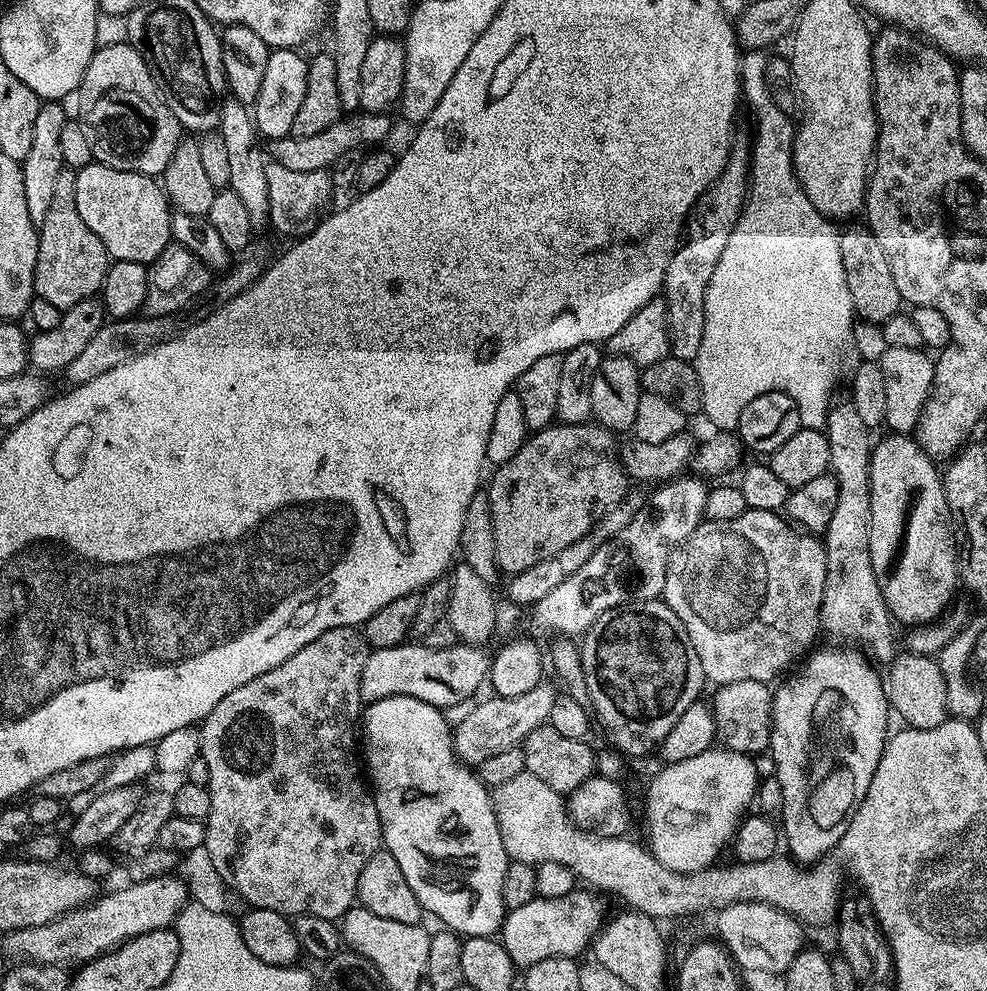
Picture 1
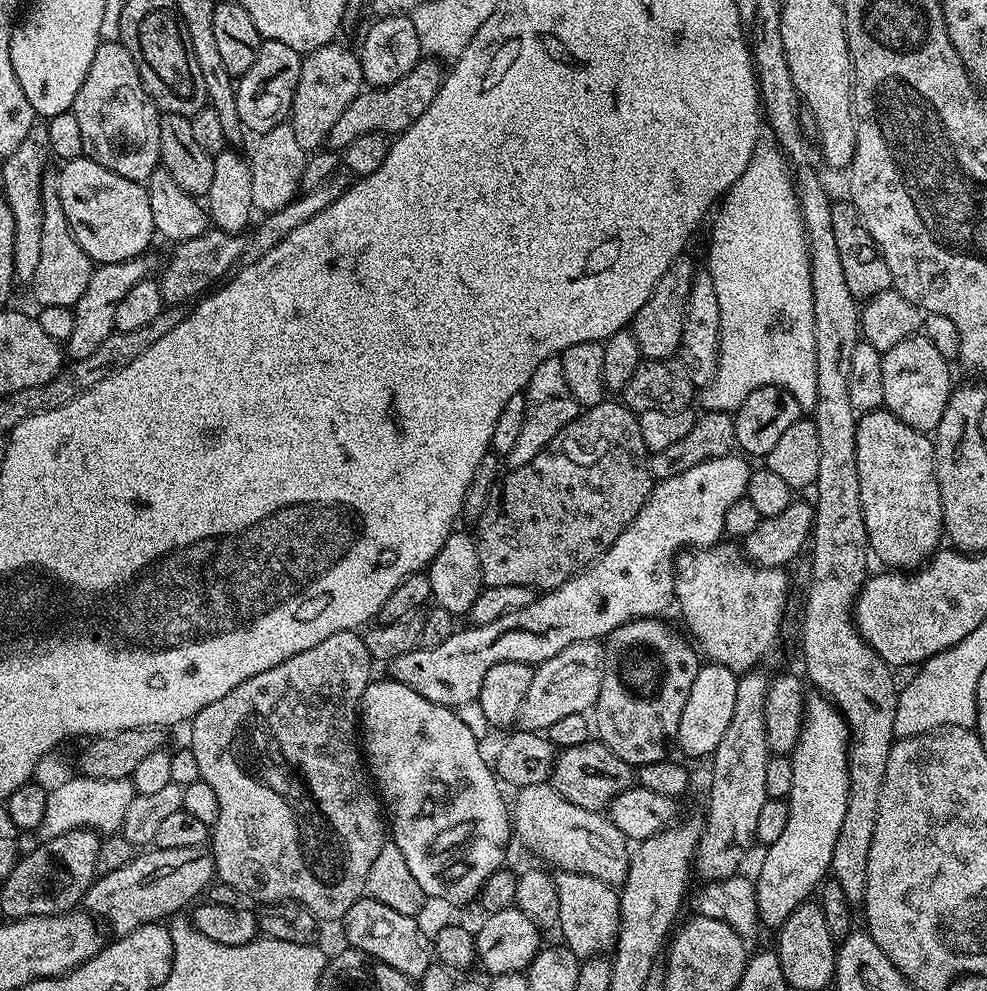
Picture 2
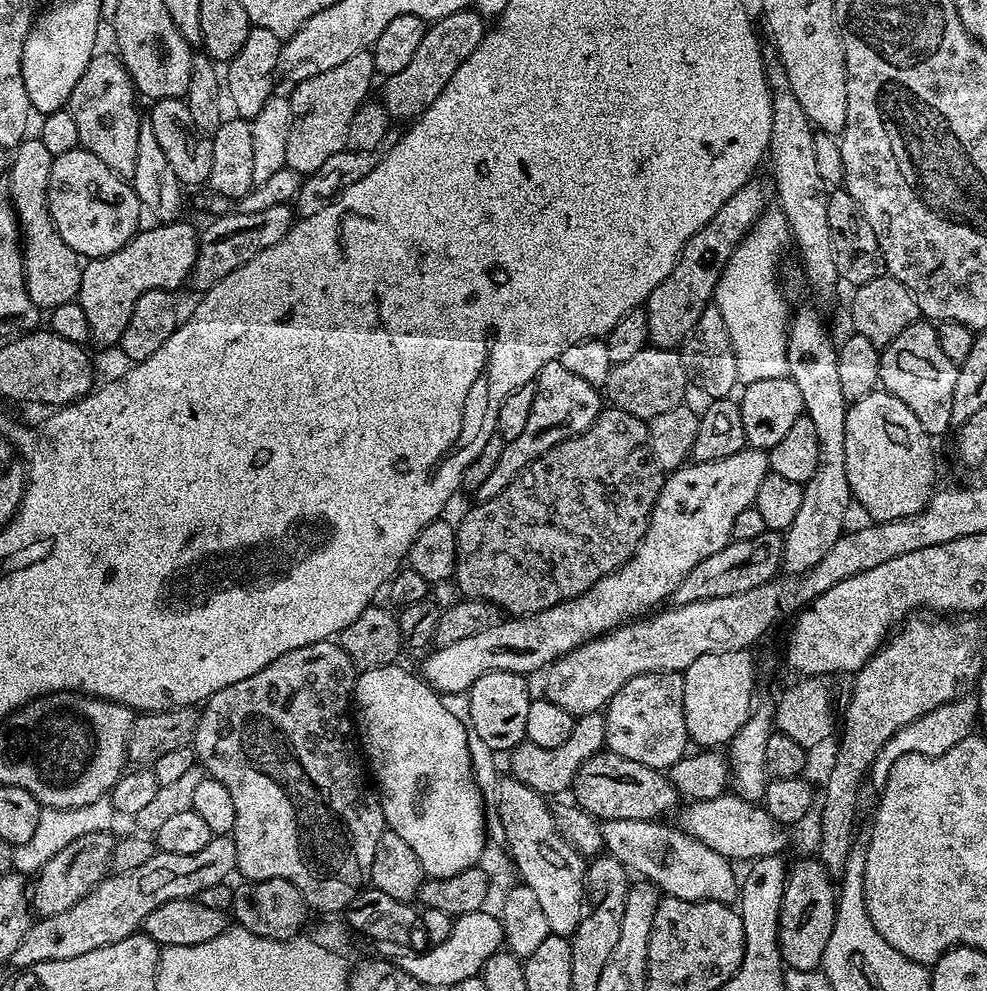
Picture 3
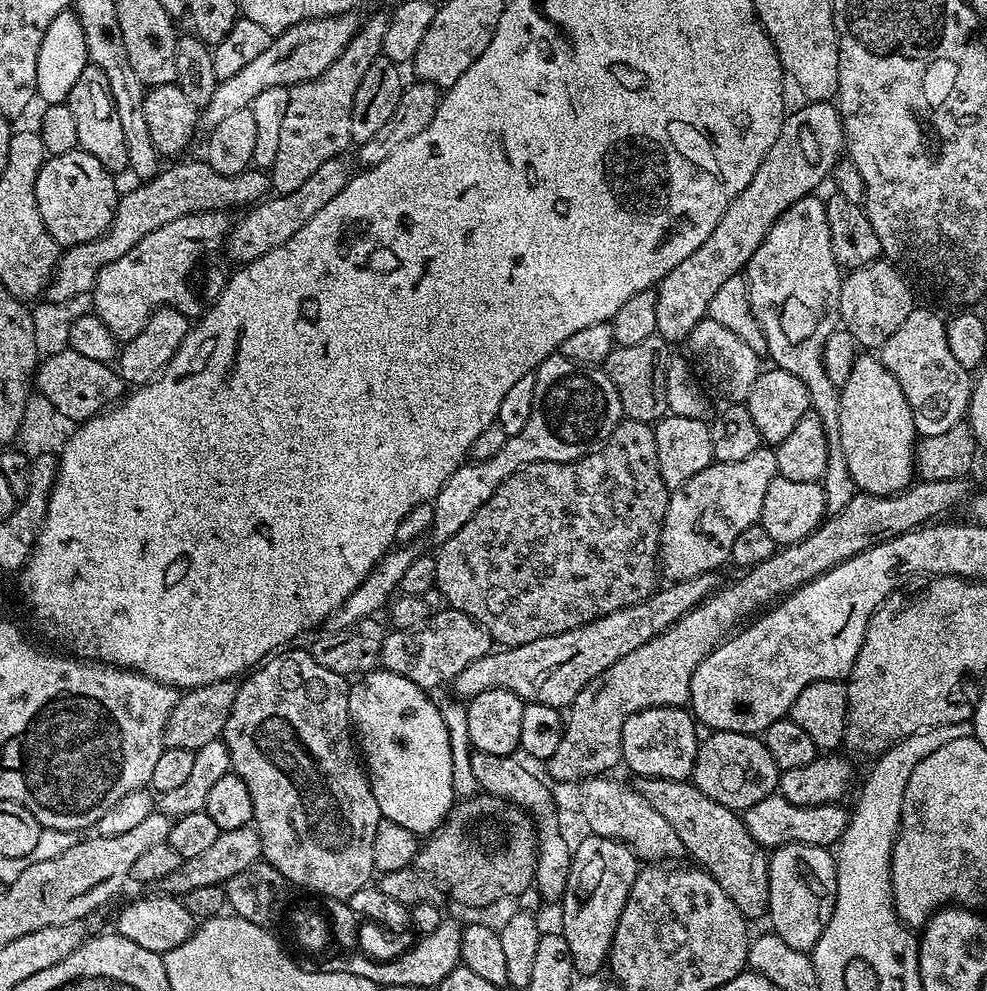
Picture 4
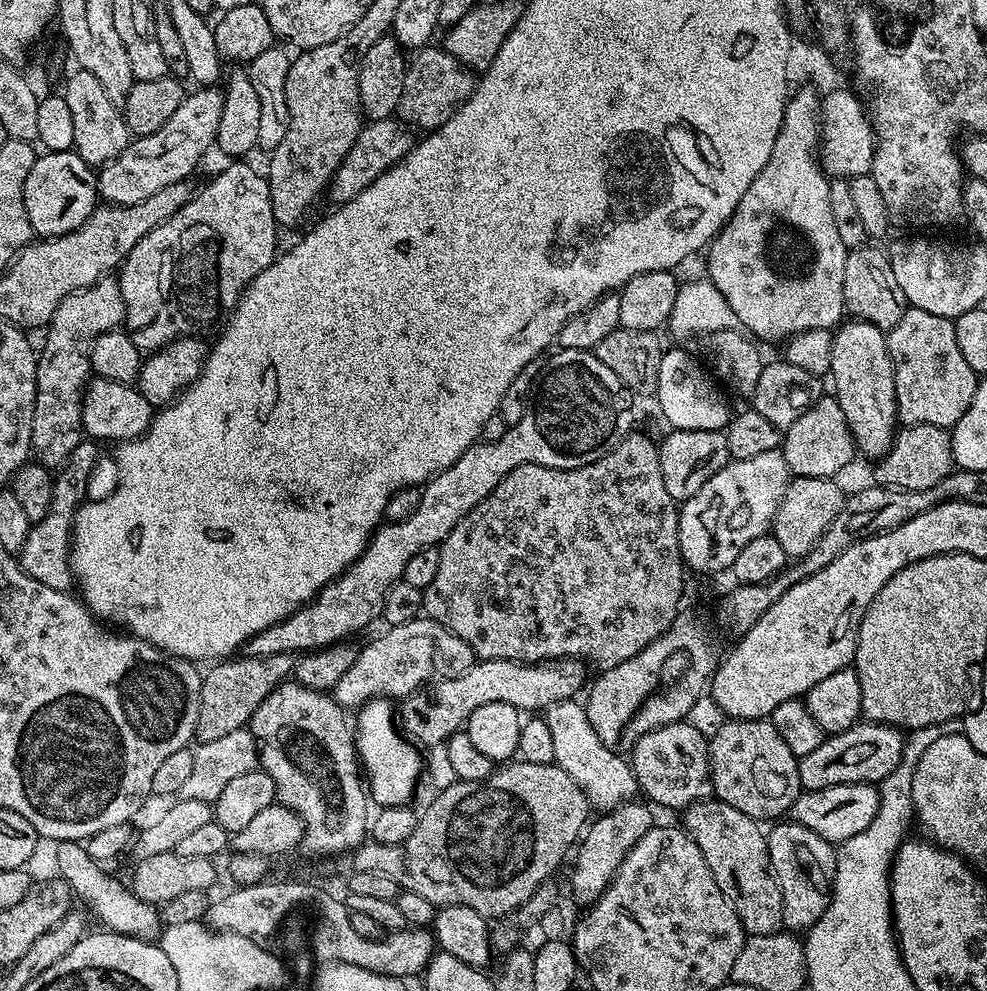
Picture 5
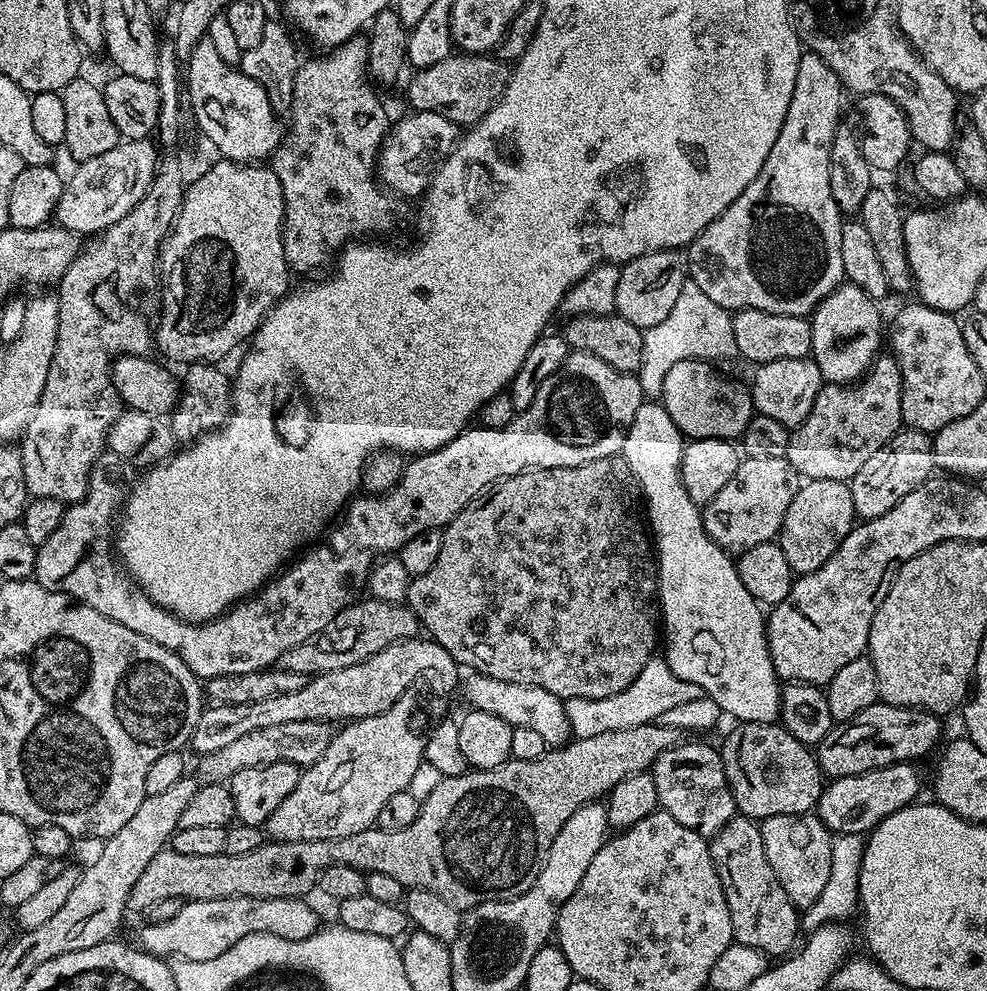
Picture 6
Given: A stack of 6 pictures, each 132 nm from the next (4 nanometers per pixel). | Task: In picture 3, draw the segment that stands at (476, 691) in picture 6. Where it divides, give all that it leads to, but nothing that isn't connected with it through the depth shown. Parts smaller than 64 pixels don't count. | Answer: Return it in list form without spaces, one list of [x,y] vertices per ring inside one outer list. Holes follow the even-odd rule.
[[[659,819],[654,820],[606,820],[603,821],[602,831],[604,833],[604,848],[607,855],[615,858],[618,862],[622,862],[624,867],[628,869],[629,873],[638,875],[637,877],[643,878],[647,883],[656,885],[664,896],[673,896],[674,898],[682,898],[686,902],[702,902],[709,900],[710,902],[722,902],[723,904],[732,904],[738,896],[738,872],[734,869],[733,861],[727,860],[722,854],[718,854],[718,850],[710,850],[710,846],[706,846],[706,842],[698,842],[698,838],[694,838],[690,834],[686,834],[684,829],[679,826],[664,824],[668,822],[661,822]]]

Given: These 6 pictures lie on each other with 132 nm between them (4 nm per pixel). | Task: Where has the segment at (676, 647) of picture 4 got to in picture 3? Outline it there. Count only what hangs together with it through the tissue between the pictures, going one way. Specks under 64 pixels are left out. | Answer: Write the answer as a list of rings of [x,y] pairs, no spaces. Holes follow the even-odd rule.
[[[591,712],[576,720],[574,730],[562,746],[547,748],[546,746],[534,746],[530,743],[519,744],[507,753],[508,768],[511,779],[522,782],[524,786],[530,786],[539,796],[553,798],[559,792],[567,793],[571,789],[574,778],[580,767],[594,754],[598,754],[605,747],[604,742],[604,718],[600,712]]]

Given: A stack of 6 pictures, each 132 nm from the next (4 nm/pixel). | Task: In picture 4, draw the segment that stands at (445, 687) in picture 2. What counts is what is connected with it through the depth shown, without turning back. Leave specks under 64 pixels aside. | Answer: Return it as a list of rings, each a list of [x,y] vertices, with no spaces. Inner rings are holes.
[[[762,446],[742,462],[713,462],[702,474],[694,474],[690,482],[669,495],[664,525],[660,531],[659,567],[669,581],[694,578],[698,574],[716,572],[729,563],[738,534],[757,523],[762,514],[762,498],[766,486],[777,475],[776,454]]]

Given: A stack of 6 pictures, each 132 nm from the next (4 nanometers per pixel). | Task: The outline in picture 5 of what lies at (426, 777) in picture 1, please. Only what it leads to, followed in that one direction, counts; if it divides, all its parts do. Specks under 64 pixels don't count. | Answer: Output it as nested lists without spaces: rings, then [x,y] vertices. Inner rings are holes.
[[[388,698],[367,700],[355,716],[356,754],[366,775],[366,788],[370,793],[371,803],[380,808],[408,804],[416,792],[416,783],[422,780],[422,752],[398,727],[394,719],[393,701]]]

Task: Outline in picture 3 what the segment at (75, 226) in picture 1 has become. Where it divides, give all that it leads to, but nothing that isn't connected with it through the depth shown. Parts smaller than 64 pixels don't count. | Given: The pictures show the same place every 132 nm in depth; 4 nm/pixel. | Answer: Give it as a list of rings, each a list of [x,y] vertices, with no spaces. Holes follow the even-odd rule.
[[[26,138],[15,148],[11,156],[12,165],[8,168],[6,179],[10,186],[10,198],[20,223],[20,238],[24,245],[26,290],[36,303],[36,307],[41,310],[51,310],[63,304],[71,304],[80,294],[82,260],[74,250],[70,250],[70,246],[66,246],[66,242],[62,242],[62,234],[58,234],[58,230],[50,218],[48,187],[50,186],[50,166],[54,157],[50,154],[50,150],[46,150],[46,146],[42,146],[42,142],[38,138]]]

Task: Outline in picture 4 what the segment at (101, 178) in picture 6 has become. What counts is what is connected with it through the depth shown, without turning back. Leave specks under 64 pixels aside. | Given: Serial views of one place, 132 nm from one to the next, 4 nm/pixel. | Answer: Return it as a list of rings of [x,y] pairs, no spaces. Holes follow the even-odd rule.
[[[351,12],[310,19],[296,23],[289,30],[275,35],[270,46],[258,54],[249,65],[242,66],[233,77],[217,83],[207,106],[201,109],[201,125],[210,130],[228,115],[233,115],[235,111],[251,107],[254,98],[262,94],[263,90],[273,86],[289,88],[322,74],[322,71],[342,54],[342,50],[349,45],[350,38],[359,28],[360,22],[355,16],[356,14]]]

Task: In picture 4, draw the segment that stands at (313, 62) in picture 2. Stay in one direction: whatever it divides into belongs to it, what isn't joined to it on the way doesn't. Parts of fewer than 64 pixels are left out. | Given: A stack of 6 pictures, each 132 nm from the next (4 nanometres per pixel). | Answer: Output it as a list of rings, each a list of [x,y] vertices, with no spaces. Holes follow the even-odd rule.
[[[376,12],[368,21],[361,23],[356,33],[350,38],[349,45],[342,50],[338,58],[322,74],[309,81],[302,81],[288,88],[288,101],[286,102],[286,114],[282,114],[282,131],[278,137],[278,154],[274,157],[270,169],[270,184],[277,193],[283,194],[298,190],[310,174],[322,166],[322,162],[330,162],[330,158],[341,155],[347,144],[353,143],[350,134],[350,110],[354,110],[354,94],[358,94],[358,86],[362,82],[362,74],[370,70],[370,65],[382,55],[384,51],[384,39],[386,38],[386,26],[388,25],[389,13]]]

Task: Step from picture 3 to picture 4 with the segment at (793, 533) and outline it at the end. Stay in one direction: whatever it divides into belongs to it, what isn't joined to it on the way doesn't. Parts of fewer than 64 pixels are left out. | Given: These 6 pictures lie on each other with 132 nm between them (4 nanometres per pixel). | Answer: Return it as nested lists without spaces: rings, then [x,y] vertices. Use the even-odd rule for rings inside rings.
[[[819,195],[804,196],[794,202],[766,234],[762,246],[754,250],[746,269],[748,301],[766,338],[771,363],[802,378],[810,394],[811,411],[822,422],[828,439],[826,474],[823,478],[828,512],[840,512],[857,495],[858,489],[846,466],[840,437],[840,388],[830,382],[822,362],[826,338],[841,327],[840,281],[842,269],[830,246],[830,226]]]

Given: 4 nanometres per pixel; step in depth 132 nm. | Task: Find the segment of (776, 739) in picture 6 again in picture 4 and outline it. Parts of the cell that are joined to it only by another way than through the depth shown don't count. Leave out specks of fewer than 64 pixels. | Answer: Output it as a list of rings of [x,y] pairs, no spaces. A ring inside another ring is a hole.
[[[711,731],[708,738],[697,745],[696,764],[692,769],[691,779],[696,788],[701,790],[708,798],[713,798],[714,802],[726,806],[735,812],[745,812],[748,808],[760,802],[762,798],[773,795],[779,787],[780,769],[774,758],[771,757],[763,739],[753,733],[738,731]]]

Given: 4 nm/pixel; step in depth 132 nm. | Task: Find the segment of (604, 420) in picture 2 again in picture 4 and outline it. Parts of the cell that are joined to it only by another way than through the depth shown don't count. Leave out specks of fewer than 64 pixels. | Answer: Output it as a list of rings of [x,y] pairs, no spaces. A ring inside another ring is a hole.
[[[627,418],[610,434],[607,442],[599,445],[595,450],[583,456],[581,460],[570,462],[538,462],[518,470],[448,540],[439,545],[440,552],[436,557],[436,588],[444,595],[443,603],[450,608],[457,608],[462,614],[474,618],[489,632],[497,645],[505,648],[517,648],[526,642],[534,642],[538,638],[546,638],[554,634],[562,634],[566,630],[574,630],[583,624],[589,624],[592,620],[602,618],[619,608],[629,608],[638,602],[642,602],[657,591],[656,572],[658,576],[658,561],[660,558],[660,531],[666,518],[668,498],[670,490],[666,482],[662,482],[662,474],[658,470],[658,446],[656,445],[656,430],[653,425],[643,424],[637,420]]]

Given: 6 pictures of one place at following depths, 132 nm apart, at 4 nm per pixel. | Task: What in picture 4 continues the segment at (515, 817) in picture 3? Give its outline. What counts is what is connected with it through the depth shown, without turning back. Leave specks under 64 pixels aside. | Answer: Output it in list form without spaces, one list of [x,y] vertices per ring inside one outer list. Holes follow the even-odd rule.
[[[473,751],[470,767],[474,769],[474,778],[478,778],[481,789],[493,796],[500,796],[509,800],[517,808],[523,808],[532,817],[538,829],[538,843],[536,845],[536,878],[535,891],[540,891],[548,900],[559,901],[564,895],[564,888],[568,885],[568,871],[572,869],[573,849],[568,848],[560,828],[556,825],[556,804],[552,801],[552,792],[523,764],[523,759],[516,760],[515,755],[486,754]]]

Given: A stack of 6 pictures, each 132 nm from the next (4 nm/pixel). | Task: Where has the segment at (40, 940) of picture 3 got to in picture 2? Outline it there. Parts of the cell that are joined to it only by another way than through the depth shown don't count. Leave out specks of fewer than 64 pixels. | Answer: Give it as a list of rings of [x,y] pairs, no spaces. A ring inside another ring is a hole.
[[[207,847],[187,848],[186,850],[156,848],[155,850],[141,852],[144,852],[141,856],[140,853],[133,855],[132,861],[126,866],[122,866],[122,870],[114,870],[113,872],[97,875],[82,901],[83,907],[97,921],[103,922],[105,925],[108,923],[116,931],[115,935],[117,937],[125,936],[127,932],[138,930],[141,924],[164,922],[177,914],[183,913],[189,905],[201,899],[202,893],[209,884],[213,883],[216,876],[216,864],[212,860],[211,851]]]

